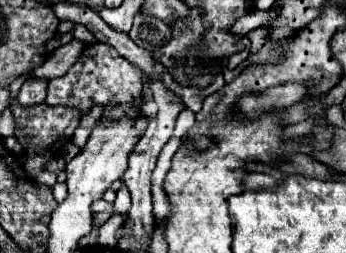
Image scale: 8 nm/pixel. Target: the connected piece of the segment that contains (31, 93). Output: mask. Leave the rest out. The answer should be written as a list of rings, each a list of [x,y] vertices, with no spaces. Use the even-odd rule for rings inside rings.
[[[28,79],[20,93],[18,93],[18,101],[24,105],[24,107],[30,107],[30,105],[38,105],[44,101],[46,97],[46,89],[48,89],[48,81],[44,79]]]

